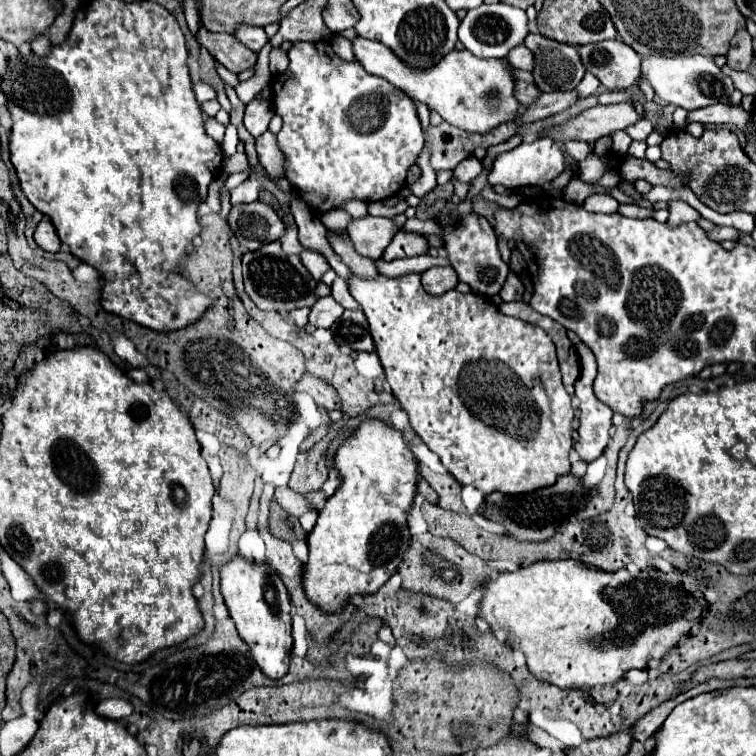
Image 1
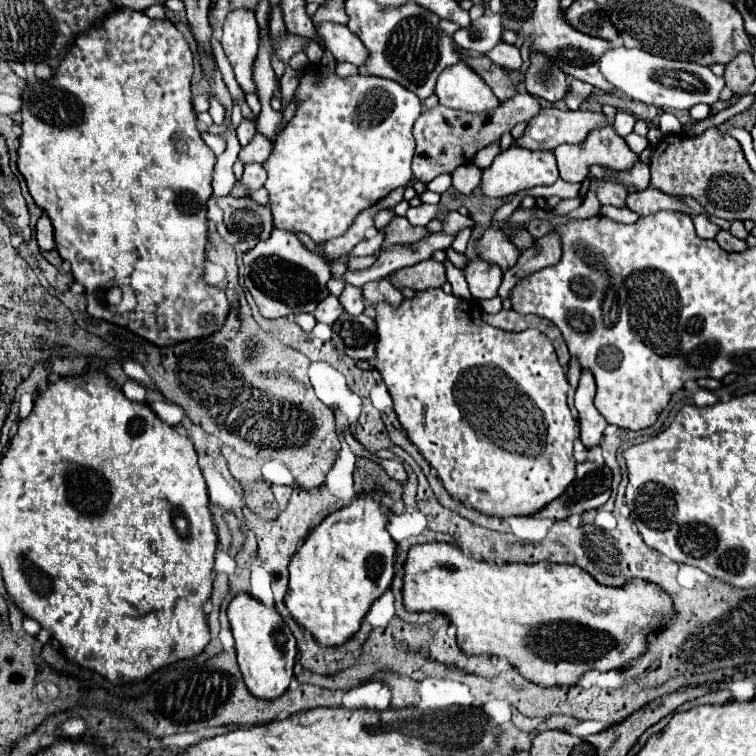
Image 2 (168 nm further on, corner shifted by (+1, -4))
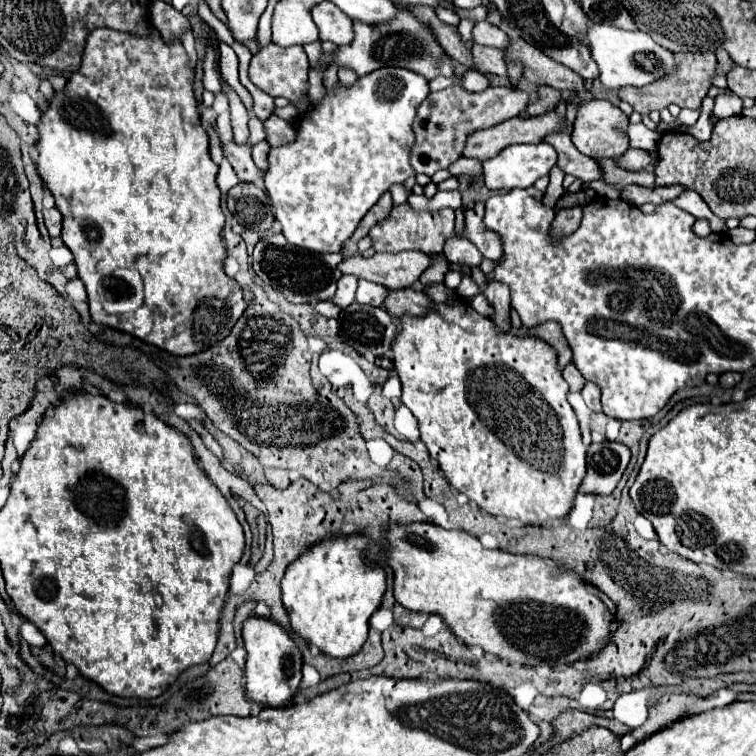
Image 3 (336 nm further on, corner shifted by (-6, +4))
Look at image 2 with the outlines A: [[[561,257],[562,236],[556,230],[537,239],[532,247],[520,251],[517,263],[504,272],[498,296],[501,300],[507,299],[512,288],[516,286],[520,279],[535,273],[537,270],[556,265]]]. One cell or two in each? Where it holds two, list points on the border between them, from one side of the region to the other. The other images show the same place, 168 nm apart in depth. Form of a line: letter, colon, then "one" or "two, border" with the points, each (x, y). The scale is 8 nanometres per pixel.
A: one

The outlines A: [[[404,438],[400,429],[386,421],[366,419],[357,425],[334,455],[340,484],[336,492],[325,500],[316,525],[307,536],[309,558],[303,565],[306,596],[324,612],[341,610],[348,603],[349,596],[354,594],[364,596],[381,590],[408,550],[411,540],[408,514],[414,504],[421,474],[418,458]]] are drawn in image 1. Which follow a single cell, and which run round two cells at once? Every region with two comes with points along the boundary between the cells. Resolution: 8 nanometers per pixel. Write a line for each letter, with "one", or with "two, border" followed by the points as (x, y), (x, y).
A: one

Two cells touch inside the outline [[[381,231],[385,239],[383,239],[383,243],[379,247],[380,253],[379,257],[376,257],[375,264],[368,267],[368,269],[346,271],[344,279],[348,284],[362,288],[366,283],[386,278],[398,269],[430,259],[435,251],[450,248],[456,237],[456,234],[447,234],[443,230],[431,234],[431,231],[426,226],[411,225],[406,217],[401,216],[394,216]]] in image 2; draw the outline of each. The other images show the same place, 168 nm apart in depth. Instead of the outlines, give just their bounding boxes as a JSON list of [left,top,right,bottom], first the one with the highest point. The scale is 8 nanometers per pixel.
[[379,216,432,251],[344,230,456,288]]

